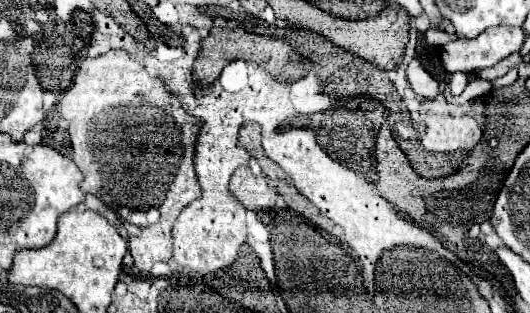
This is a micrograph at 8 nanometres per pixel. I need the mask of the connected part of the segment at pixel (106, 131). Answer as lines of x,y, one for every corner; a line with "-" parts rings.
137,17
135,29
123,29
117,25
117,47
101,53
93,59
99,49
95,49
93,39
88,41
87,59
79,65
79,73
75,73
75,81
71,81
71,89
63,93
63,101
59,101
59,109
55,111
57,117
65,117
67,133
73,149
73,161
85,175
81,189
91,193
103,201
111,201
119,207
129,209
149,209
157,207
161,213
179,213
185,205
201,197
201,185
195,177
195,145
199,131
203,127
201,119
189,115
177,95
167,91
163,79
151,77
147,69
135,61
127,49
127,39
143,37
143,21

